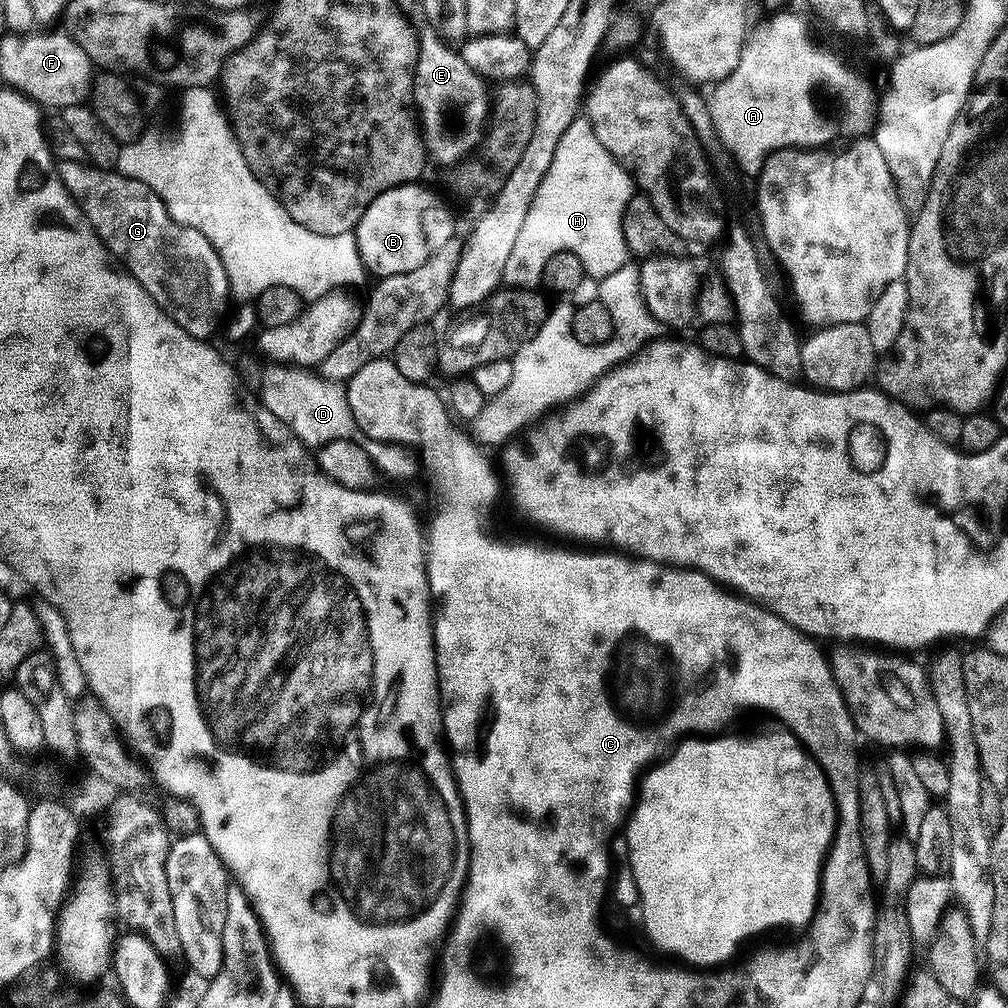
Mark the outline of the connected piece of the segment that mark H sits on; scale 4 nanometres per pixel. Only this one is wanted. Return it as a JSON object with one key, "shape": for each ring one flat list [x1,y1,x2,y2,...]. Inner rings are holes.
{"shape":[[577,118,560,136,554,154,554,162,550,162,550,170,546,178,538,186,532,199,530,210,526,214,526,222,522,222,522,230,518,230,518,242,514,242,512,257,504,268,504,280,512,286,536,286,544,279,546,258,559,252,573,252,580,260,591,262,591,266,609,269,623,269,630,253,624,241,622,218,630,198,634,195,634,177,617,157,606,150,586,118]]}

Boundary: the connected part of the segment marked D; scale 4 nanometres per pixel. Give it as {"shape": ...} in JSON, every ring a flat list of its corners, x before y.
{"shape":[[300,376,298,380,300,380,300,388,294,388,290,392,266,392,260,396,260,399,276,418,282,419,282,422,286,422,294,430,295,436,303,441,305,445,314,448,330,440,353,439,359,433,359,421,356,421,353,417,347,389,341,383,325,380,322,377,316,384,316,390,314,390,312,382,310,382,310,386,306,384,306,378]]}

